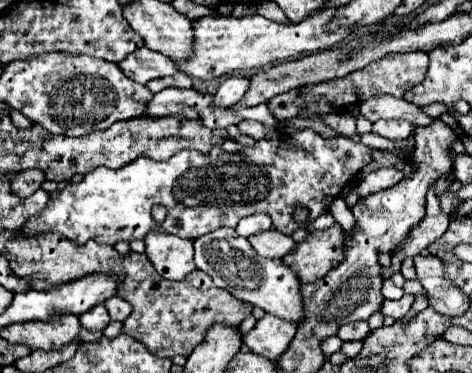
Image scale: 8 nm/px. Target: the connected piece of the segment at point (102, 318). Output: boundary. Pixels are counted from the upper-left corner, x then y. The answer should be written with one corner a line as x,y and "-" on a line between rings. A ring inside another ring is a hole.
101,304
101,306
95,306
95,308
87,310
87,312
79,318
79,322
81,322
81,326
87,328
87,330
103,330
103,328
111,322
111,318
109,318
109,314
107,314
107,308

